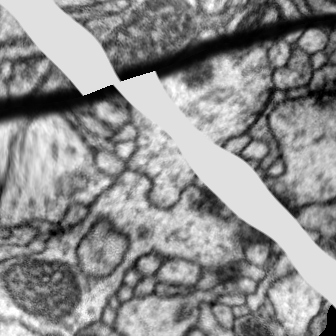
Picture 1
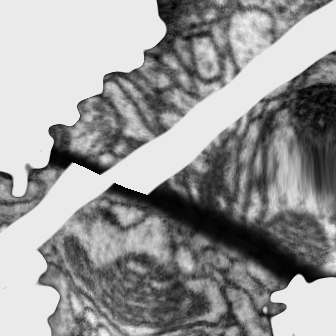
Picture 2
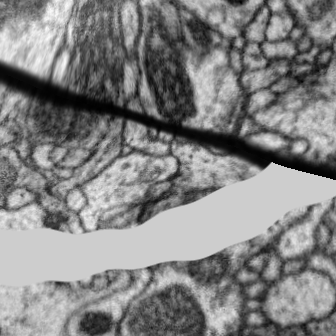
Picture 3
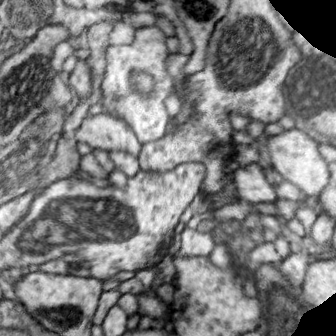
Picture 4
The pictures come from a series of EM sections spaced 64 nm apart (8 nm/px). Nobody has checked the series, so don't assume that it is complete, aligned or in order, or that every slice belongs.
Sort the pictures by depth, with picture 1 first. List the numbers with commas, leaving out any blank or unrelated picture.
1, 3, 4, 2

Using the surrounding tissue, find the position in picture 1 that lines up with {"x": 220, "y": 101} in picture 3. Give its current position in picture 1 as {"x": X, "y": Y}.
{"x": 250, "y": 89}

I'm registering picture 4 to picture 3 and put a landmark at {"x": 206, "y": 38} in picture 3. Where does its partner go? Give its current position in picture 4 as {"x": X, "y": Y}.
{"x": 86, "y": 267}

